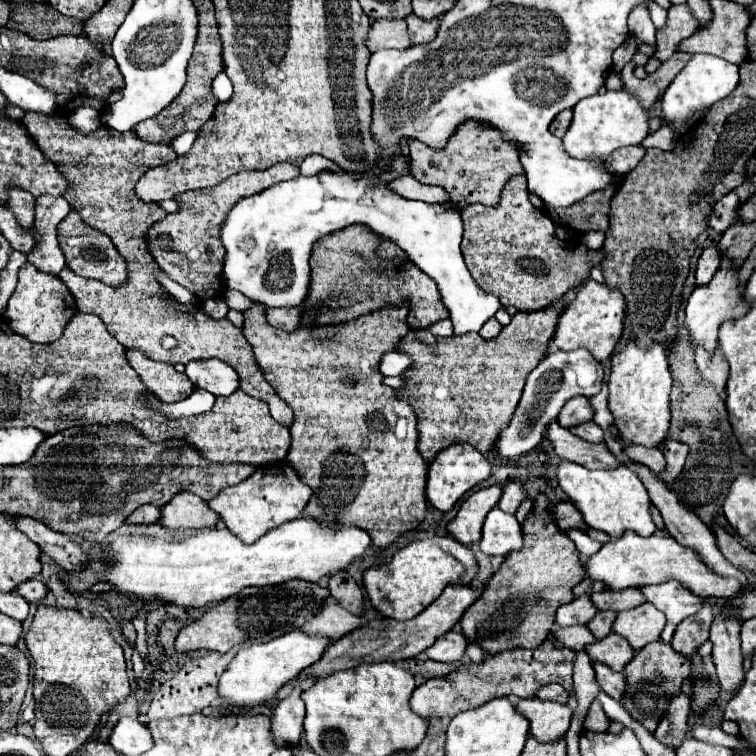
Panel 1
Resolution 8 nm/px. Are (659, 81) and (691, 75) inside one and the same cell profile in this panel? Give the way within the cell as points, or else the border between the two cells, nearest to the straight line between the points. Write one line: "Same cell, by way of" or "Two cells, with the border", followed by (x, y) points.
Two cells, with the border (661, 100), (665, 91), (671, 86), (676, 76), (687, 66), (693, 55)

